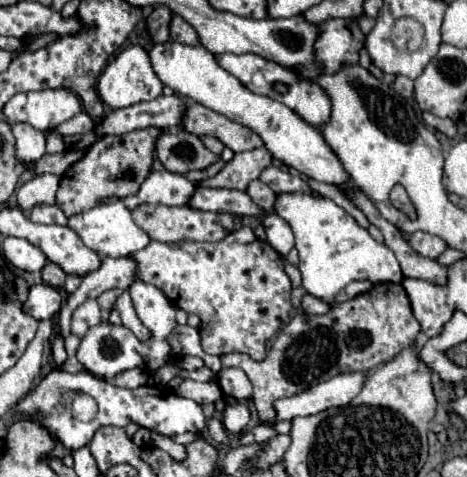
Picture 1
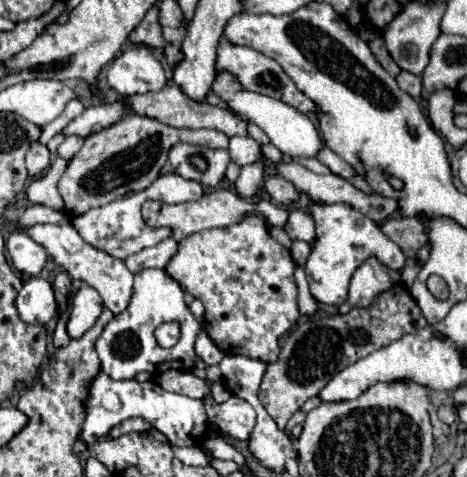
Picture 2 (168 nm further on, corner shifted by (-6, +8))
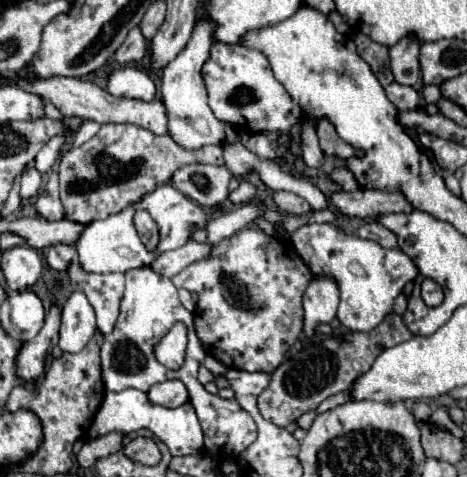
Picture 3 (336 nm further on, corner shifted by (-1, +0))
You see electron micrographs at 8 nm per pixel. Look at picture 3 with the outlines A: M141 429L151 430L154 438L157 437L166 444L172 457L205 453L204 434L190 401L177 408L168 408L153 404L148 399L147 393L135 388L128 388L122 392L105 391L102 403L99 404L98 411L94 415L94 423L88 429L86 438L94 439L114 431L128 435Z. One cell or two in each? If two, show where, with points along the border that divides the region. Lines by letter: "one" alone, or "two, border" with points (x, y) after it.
A: one

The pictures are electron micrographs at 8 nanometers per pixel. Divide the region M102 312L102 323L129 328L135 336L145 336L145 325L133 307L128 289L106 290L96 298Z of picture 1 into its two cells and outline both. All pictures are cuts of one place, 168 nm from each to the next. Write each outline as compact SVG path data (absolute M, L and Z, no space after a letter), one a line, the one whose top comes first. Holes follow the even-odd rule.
M123 289L106 290L106 292L103 292L103 294L96 298L102 312L102 323L108 323L108 319L111 317L112 307L115 305L117 297L121 296L123 292Z
M128 289L124 290L121 296L117 297L115 305L112 307L111 317L108 323L125 326L129 328L135 336L145 336L145 325L139 319L137 311L133 307L132 299Z

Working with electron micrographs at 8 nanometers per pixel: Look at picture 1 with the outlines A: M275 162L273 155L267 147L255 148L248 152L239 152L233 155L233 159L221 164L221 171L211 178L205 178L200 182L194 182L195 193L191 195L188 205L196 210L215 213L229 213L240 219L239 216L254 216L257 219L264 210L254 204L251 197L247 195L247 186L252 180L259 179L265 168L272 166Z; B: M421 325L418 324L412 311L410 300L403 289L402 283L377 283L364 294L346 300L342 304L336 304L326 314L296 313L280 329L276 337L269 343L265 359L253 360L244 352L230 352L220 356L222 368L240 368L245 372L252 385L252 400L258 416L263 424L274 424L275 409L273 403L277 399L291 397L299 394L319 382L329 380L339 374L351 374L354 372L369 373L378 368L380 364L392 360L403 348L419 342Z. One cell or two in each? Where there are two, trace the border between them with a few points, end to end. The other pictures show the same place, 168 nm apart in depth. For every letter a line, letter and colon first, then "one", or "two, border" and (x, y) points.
A: two, border (196, 187), (198, 185), (204, 187), (230, 187), (245, 191)
B: one

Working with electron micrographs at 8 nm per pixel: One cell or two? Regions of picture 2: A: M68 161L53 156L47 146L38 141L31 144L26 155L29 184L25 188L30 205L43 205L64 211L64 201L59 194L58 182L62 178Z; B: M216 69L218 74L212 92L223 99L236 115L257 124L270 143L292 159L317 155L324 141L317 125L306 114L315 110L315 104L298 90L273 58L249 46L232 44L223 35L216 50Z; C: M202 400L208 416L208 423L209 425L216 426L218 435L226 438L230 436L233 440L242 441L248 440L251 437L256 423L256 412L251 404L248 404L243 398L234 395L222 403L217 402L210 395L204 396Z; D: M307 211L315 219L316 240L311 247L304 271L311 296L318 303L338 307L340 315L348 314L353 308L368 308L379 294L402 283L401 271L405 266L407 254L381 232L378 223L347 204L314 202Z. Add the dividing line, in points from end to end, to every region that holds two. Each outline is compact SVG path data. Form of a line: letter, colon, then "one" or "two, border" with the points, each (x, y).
A: two, border (53, 156), (47, 169), (29, 180)
B: two, border (218, 73), (226, 71), (244, 89), (281, 99), (305, 114)
C: one
D: two, border (400, 271), (381, 263), (371, 255), (350, 276), (347, 296), (340, 307)

